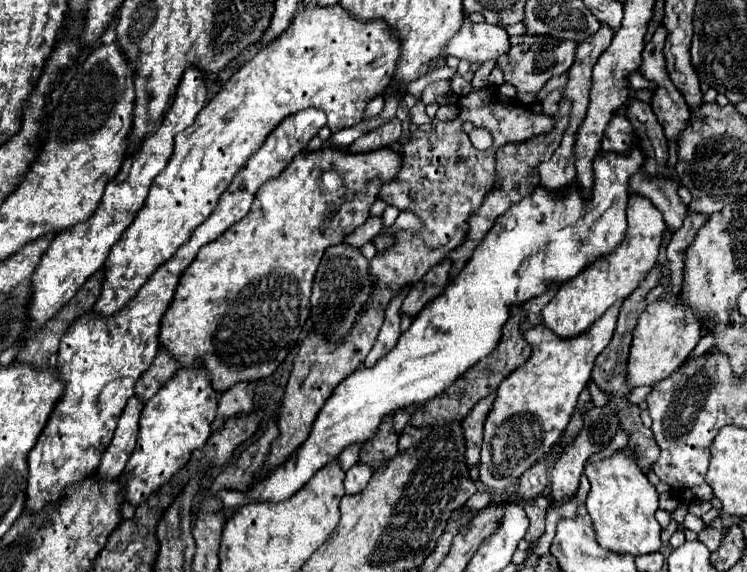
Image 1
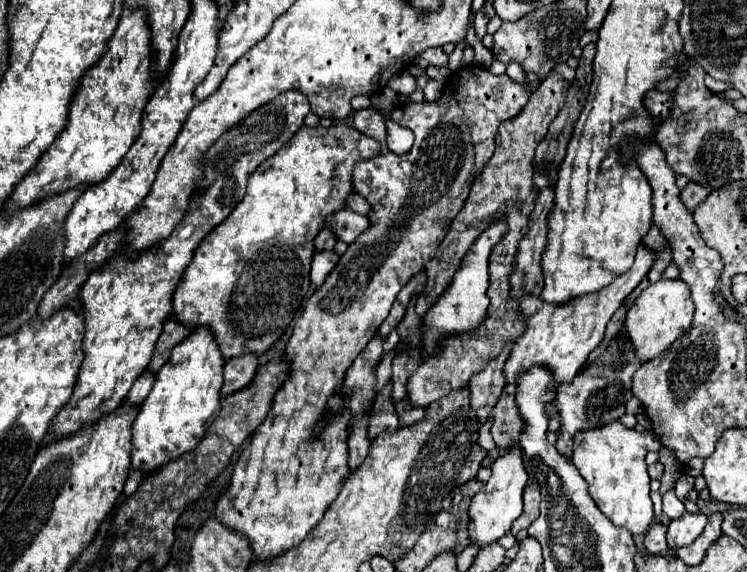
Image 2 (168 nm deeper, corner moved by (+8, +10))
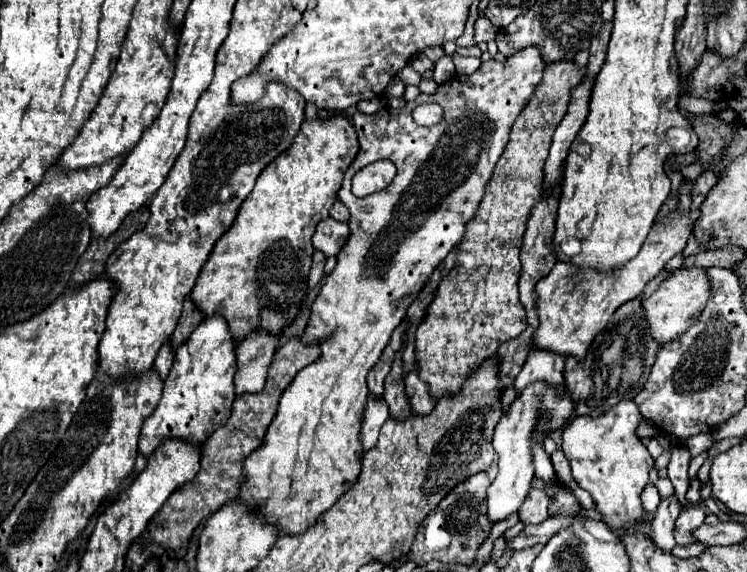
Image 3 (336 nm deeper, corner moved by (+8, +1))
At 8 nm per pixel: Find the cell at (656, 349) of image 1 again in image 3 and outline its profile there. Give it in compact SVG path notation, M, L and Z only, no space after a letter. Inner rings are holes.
M692 267L692 269L676 269L668 279L660 283L660 287L644 299L644 311L646 319L650 323L650 333L660 345L666 345L668 341L676 339L682 331L690 329L702 309L706 307L706 301L710 297L710 279L706 275L704 267Z

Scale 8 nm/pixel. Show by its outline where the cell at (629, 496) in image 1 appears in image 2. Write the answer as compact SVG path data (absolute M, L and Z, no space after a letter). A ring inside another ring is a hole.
M620 420L574 436L572 464L586 480L590 498L596 502L600 512L612 520L614 526L622 526L634 536L646 534L646 530L654 522L650 500L650 476L644 464L644 456L650 448L660 448L660 442L652 432L628 430L620 424Z

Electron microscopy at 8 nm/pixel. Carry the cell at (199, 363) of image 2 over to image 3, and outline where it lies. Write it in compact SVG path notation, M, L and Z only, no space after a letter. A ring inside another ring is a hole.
M220 315L206 317L178 347L174 365L164 381L162 399L144 421L138 449L142 455L150 455L160 441L166 437L182 437L190 443L204 443L212 431L222 427L230 417L230 407L236 399L234 393L234 373L236 373L236 345L230 335L228 323Z

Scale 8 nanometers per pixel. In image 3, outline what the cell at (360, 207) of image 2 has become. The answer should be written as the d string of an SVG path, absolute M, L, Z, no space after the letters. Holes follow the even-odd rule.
M336 199L336 203L332 205L332 209L330 209L330 217L332 219L336 219L336 221L348 221L348 217L350 217L350 213L348 213L348 209L342 205L342 201L340 199Z

